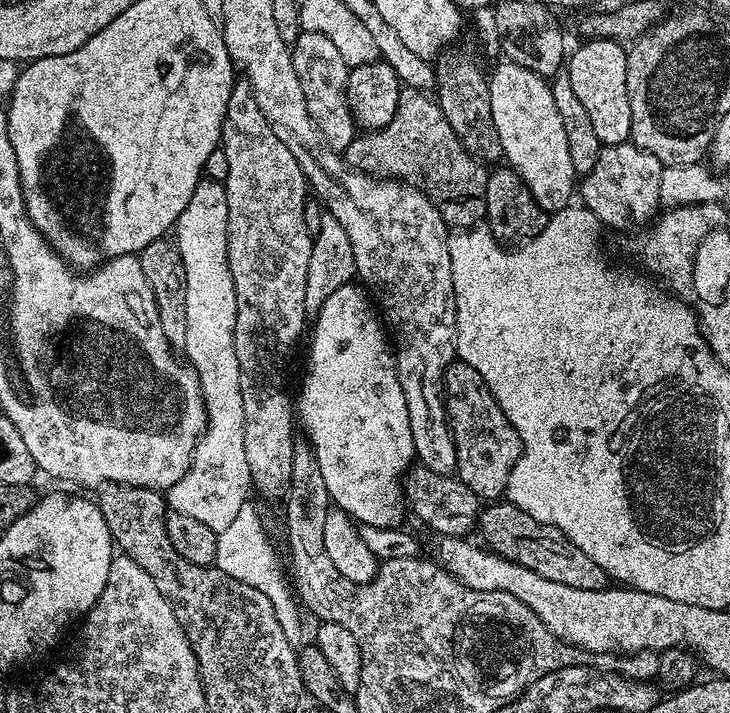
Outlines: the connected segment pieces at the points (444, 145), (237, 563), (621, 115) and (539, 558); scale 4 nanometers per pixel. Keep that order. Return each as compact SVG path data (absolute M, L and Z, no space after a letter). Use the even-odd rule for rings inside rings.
M401 87L394 118L373 132L361 131L350 146L344 148L342 155L353 172L409 184L437 206L452 204L450 224L453 229L475 228L486 217L489 169L465 150L454 130L450 130L450 122L446 122L446 114L442 114L439 103L427 91Z
M246 502L242 510L238 510L234 522L230 522L226 530L217 532L216 537L218 554L215 567L230 574L230 578L238 578L238 582L246 582L246 586L254 586L254 590L266 594L266 598L270 598L270 606L274 606L274 614L282 626L282 634L286 634L288 640L299 641L302 608L290 587L289 577L288 580L284 577L285 565L283 568L279 558L276 557L276 548L272 545L267 530L264 529L264 520L260 517L259 510L254 508L252 503Z
M588 38L576 53L566 60L566 71L574 94L582 101L594 131L598 133L601 145L627 144L632 134L630 118L630 94L626 86L628 54L625 45L618 40Z
M492 502L479 514L478 533L483 547L497 556L506 558L515 564L526 566L526 570L534 570L534 574L542 574L542 578L550 578L550 582L562 582L562 586L574 586L578 590L602 590L609 587L610 577L594 558L582 554L570 538L549 524L538 522L526 514L517 504L511 502Z

